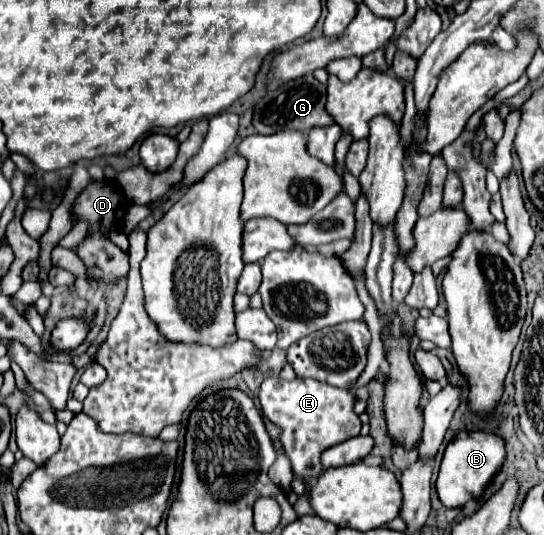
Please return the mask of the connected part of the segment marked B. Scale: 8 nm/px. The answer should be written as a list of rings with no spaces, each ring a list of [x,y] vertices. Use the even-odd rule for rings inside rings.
[[[461,431],[447,445],[443,453],[439,477],[435,483],[439,501],[445,507],[453,509],[453,507],[465,505],[471,499],[477,499],[487,487],[487,483],[491,481],[491,477],[501,469],[503,461],[505,461],[505,443],[501,437],[485,433],[485,431]]]

